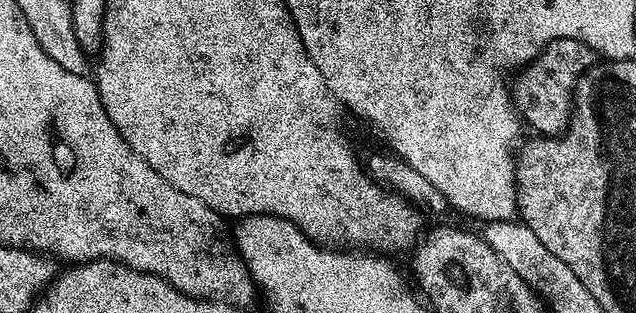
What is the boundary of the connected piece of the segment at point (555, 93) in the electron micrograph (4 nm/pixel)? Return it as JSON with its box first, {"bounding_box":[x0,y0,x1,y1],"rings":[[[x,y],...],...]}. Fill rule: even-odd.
{"bounding_box":[511,39,595,137],"rings":[[[555,39],[544,49],[544,51],[529,62],[520,70],[521,78],[517,81],[517,89],[512,90],[511,97],[515,102],[515,107],[519,112],[519,116],[526,126],[529,125],[534,130],[534,134],[543,137],[560,137],[570,128],[573,119],[573,92],[577,90],[579,79],[593,68],[595,64],[595,54],[591,47],[587,47],[587,43],[583,43],[579,39]]]}

